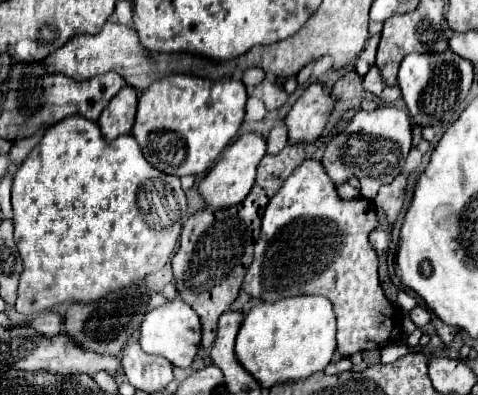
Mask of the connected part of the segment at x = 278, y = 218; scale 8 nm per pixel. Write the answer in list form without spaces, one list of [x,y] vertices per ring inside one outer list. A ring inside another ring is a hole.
[[[306,160],[298,166],[282,184],[278,194],[266,206],[262,218],[262,232],[256,242],[254,260],[246,272],[242,290],[252,298],[266,302],[282,300],[288,296],[326,296],[334,304],[338,318],[336,350],[340,356],[352,356],[356,352],[384,348],[402,338],[404,314],[398,306],[390,304],[378,280],[378,254],[372,248],[368,236],[378,226],[378,214],[374,202],[366,198],[342,200],[336,192],[334,182],[324,172],[322,162]]]

